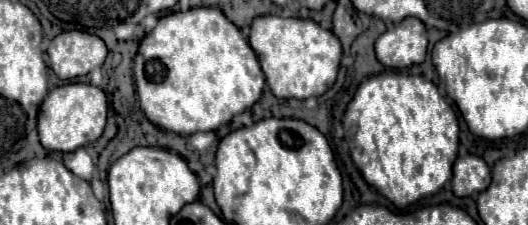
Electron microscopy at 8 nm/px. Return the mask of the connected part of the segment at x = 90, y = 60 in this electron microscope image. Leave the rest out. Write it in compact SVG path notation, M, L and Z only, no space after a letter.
M69 30L53 38L47 56L59 80L75 80L105 62L107 46L99 36Z

